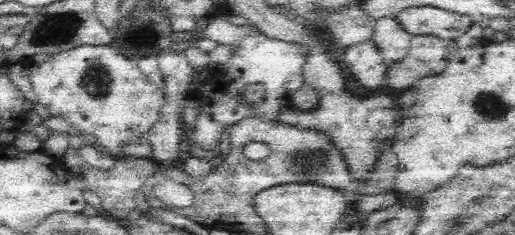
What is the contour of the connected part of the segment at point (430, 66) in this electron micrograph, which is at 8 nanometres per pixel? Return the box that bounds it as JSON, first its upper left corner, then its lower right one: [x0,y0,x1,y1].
[384,35,450,90]

